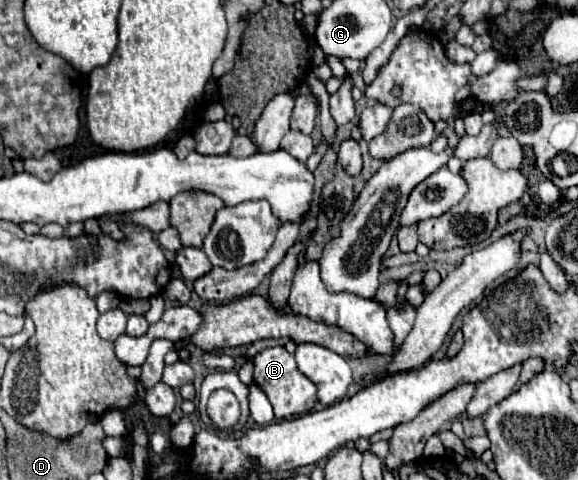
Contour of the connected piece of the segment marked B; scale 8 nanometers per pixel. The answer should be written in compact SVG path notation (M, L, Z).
M282 346L264 348L254 356L254 384L258 384L262 392L268 396L278 420L306 414L316 404L316 386L304 374L300 374L294 356L286 352Z

